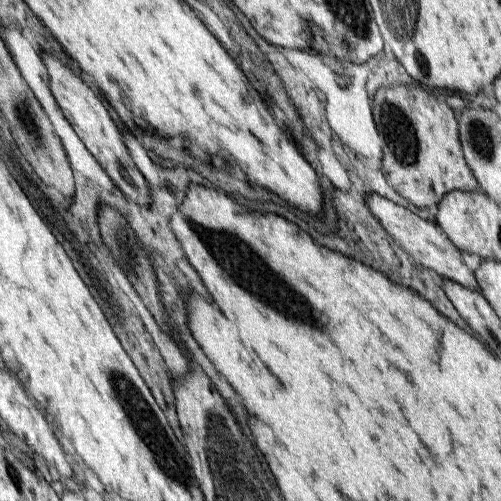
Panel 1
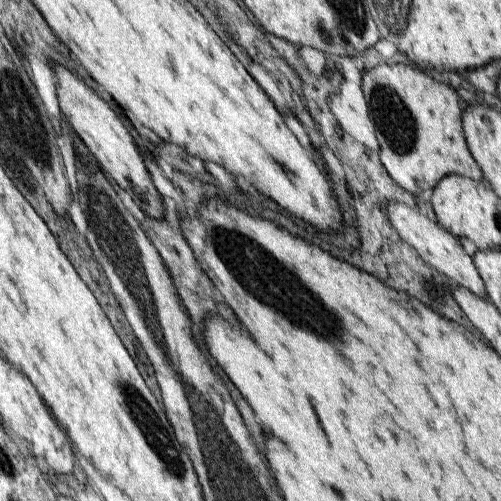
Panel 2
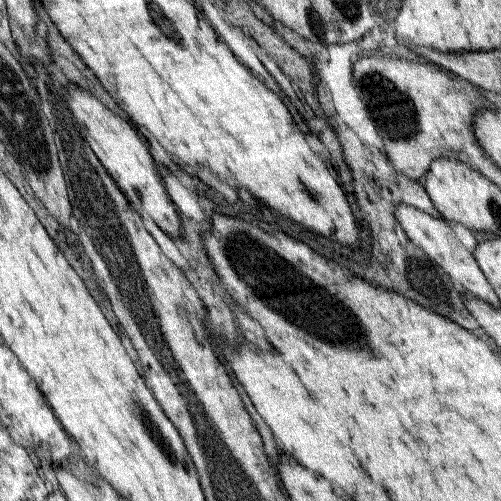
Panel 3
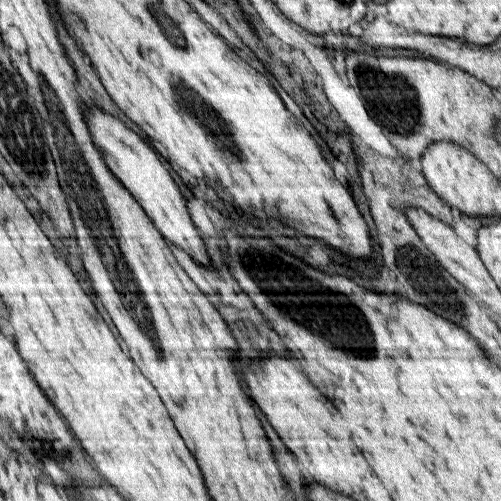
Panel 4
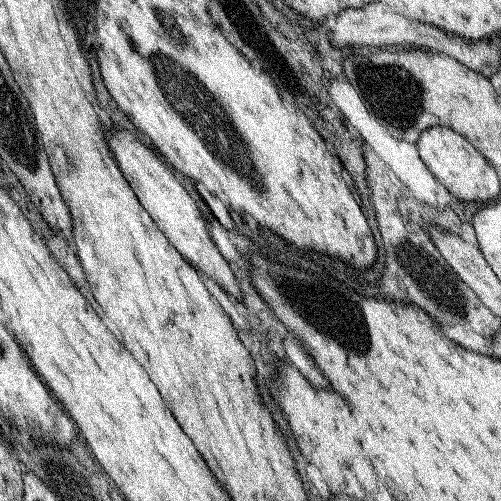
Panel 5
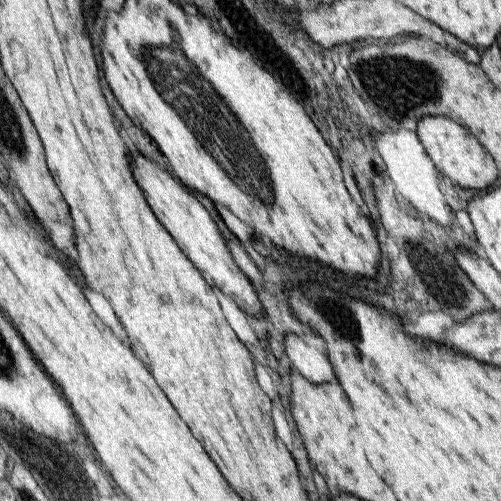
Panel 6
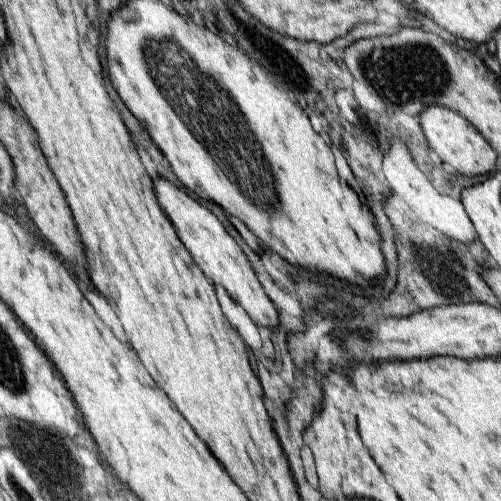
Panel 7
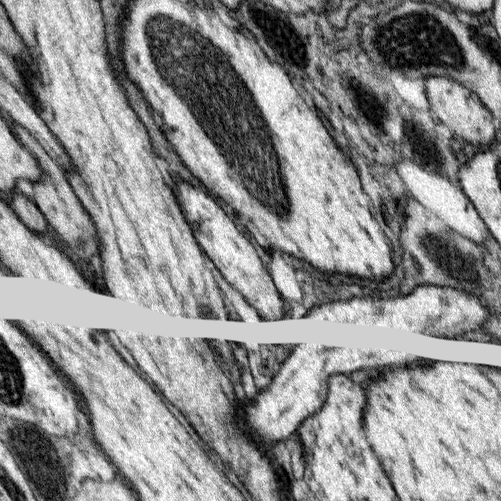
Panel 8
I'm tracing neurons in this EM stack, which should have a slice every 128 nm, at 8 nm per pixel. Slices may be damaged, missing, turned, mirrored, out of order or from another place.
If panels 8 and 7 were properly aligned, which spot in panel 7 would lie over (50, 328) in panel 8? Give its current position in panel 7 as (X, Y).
(52, 309)

